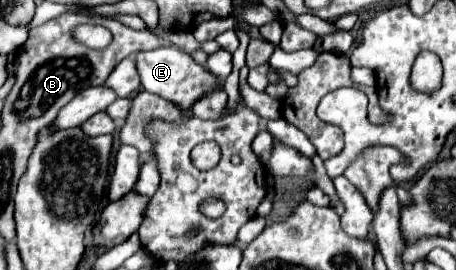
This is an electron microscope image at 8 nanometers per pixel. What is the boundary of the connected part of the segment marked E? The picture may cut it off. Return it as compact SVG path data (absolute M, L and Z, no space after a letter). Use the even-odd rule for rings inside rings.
M175 46L157 48L151 52L139 52L135 56L135 60L137 60L139 76L141 76L141 86L151 94L157 94L157 96L161 96L173 104L179 104L177 108L181 112L189 112L199 98L203 98L209 92L223 88L223 82L215 74L205 70L201 64L197 64L193 60L193 56L181 52Z

